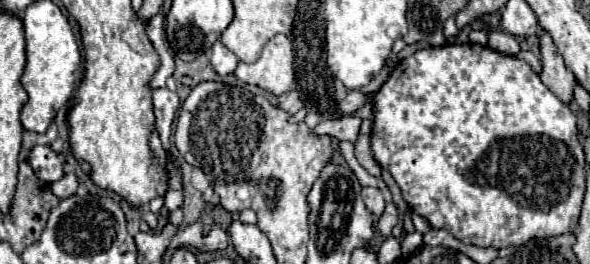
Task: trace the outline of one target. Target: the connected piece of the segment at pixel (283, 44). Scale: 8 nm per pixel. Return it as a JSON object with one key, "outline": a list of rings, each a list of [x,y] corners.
{"outline":[[[277,34],[273,36],[259,60],[247,64],[239,62],[235,76],[247,84],[255,84],[271,94],[283,94],[291,88],[295,80],[295,70],[293,70],[293,44],[289,36]]]}

